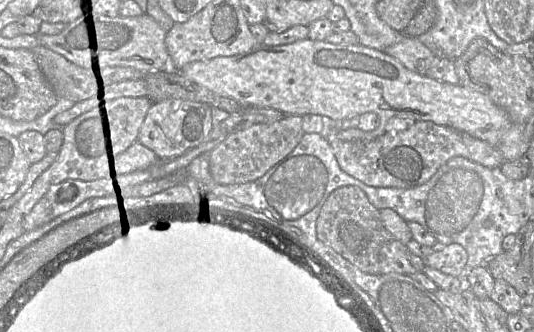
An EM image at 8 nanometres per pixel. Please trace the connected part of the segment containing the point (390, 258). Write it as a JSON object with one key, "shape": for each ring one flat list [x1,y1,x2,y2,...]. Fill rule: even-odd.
{"shape":[[342,186,325,200,316,223,317,239,332,247,364,272,370,274,414,274,423,271,425,259,412,253,384,226,379,210,357,186]]}

